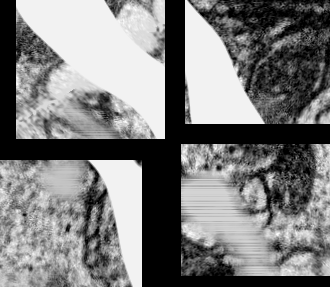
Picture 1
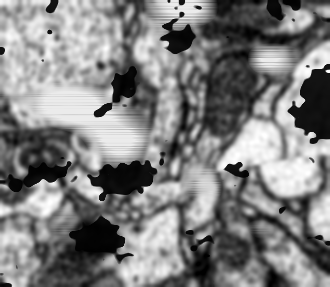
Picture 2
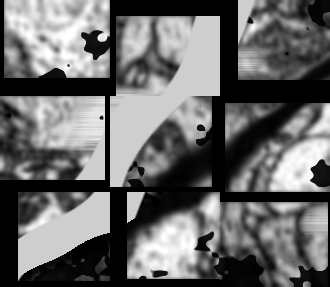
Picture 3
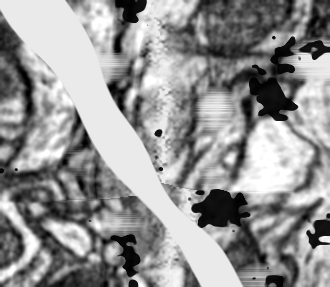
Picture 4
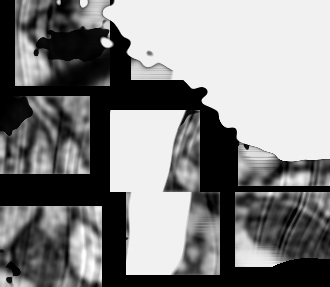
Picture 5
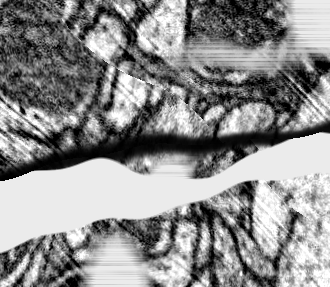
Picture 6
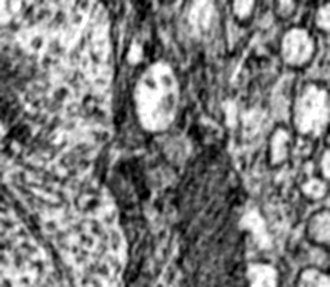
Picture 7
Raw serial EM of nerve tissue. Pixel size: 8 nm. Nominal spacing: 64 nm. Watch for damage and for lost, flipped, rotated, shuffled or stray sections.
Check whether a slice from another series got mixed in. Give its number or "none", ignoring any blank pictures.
7

